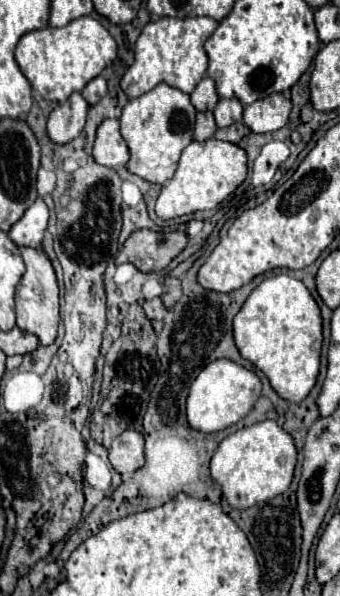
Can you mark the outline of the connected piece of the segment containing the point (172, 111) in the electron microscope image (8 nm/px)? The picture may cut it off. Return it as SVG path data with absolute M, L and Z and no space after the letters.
M166 83L156 85L152 91L136 99L130 99L124 105L120 117L120 131L130 147L128 171L150 183L160 183L160 185L172 179L182 149L192 143L194 119L196 119L196 109L190 103L190 95Z

